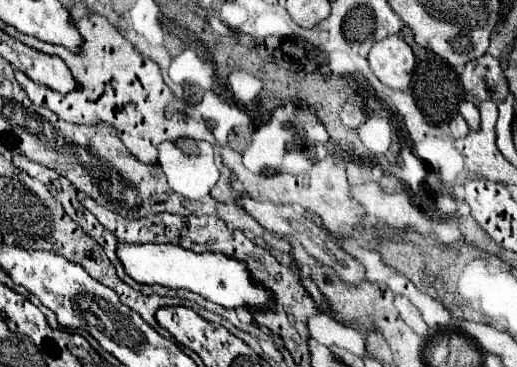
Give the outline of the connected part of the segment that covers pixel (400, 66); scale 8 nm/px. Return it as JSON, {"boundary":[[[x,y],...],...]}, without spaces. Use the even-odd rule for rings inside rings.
{"boundary":[[[387,36],[373,44],[369,52],[373,74],[393,90],[405,90],[411,82],[415,56],[411,46],[399,36]]]}

